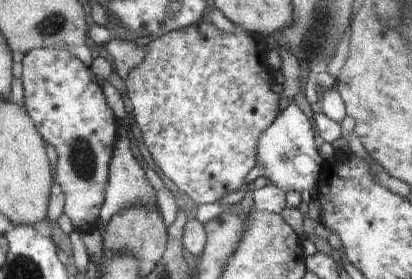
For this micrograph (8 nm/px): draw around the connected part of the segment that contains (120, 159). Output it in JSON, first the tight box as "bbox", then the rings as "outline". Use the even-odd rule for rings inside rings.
{"bbox":[100,127,157,235],"outline":[[[121,127],[121,138],[114,145],[114,158],[111,163],[109,183],[105,201],[100,211],[102,222],[100,231],[103,235],[108,220],[121,209],[134,204],[157,206],[155,191],[145,178],[144,170],[136,162],[130,150],[127,127]]]}

